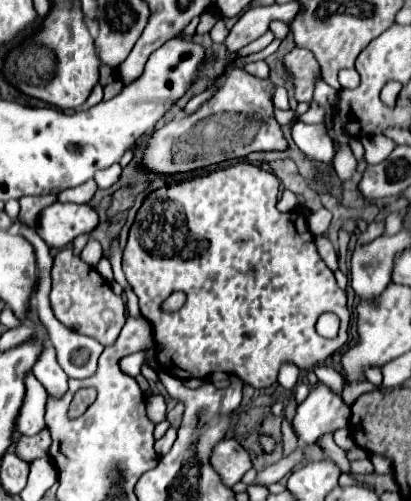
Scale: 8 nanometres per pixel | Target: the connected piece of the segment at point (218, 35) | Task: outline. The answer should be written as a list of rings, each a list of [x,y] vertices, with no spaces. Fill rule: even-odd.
[[[220,19],[210,30],[209,35],[213,43],[223,43],[228,33],[229,29],[226,27],[223,20]]]

